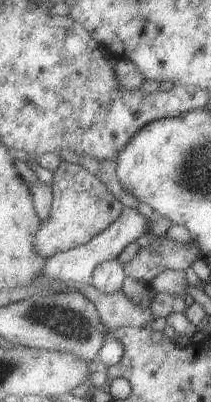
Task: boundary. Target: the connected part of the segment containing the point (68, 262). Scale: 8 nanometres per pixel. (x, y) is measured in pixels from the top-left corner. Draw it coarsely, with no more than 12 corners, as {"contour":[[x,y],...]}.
{"contour":[[127,206],[94,241],[49,258],[32,286],[94,285],[97,267],[150,230]]}

